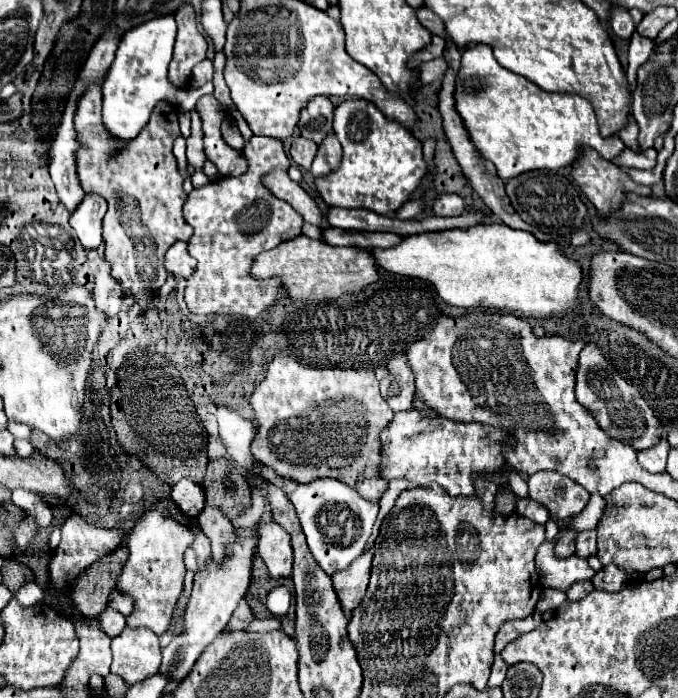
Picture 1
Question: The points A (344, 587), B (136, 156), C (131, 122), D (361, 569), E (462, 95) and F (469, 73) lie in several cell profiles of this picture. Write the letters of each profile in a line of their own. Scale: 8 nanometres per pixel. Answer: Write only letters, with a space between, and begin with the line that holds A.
A D
B
C
E F

